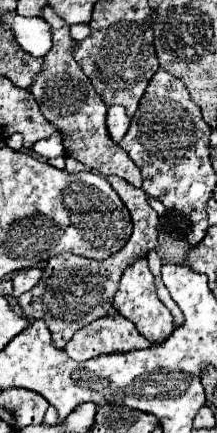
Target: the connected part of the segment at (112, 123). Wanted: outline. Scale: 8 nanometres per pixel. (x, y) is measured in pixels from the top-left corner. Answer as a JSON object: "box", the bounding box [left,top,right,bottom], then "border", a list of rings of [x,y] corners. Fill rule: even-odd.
{"box":[107,105,131,143],"border":[[[123,105],[109,107],[109,111],[107,111],[107,129],[109,129],[109,135],[115,143],[119,143],[121,137],[127,133],[129,121],[131,121],[131,117],[125,113]]]}

